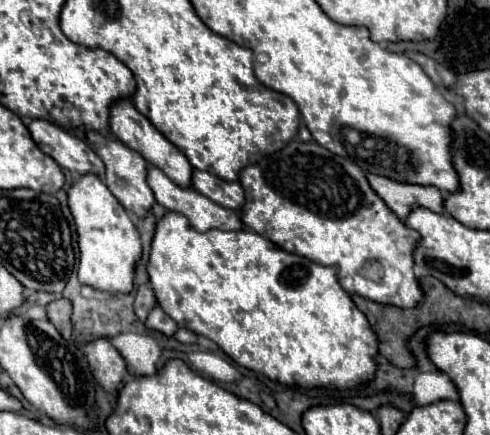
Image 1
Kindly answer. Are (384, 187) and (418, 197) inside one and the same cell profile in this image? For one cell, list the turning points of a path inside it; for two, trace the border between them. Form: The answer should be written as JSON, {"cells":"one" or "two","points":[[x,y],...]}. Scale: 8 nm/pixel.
{"cells":"one","points":[[416,192]]}

